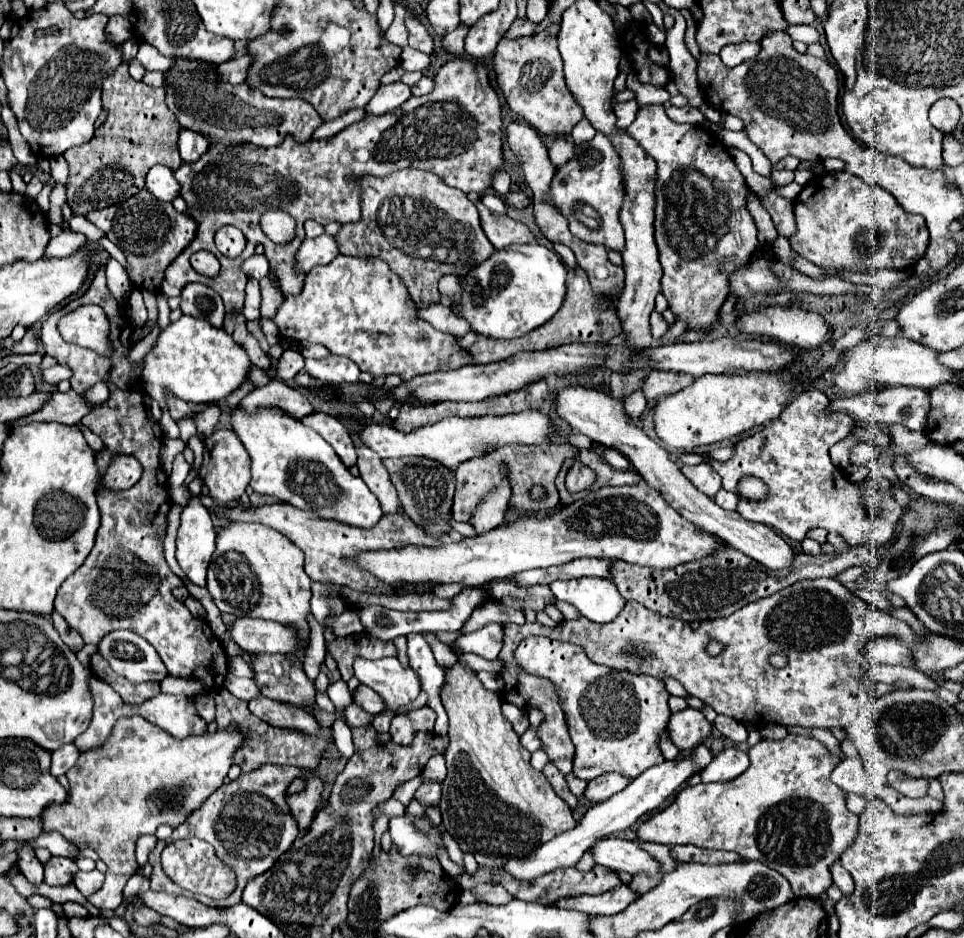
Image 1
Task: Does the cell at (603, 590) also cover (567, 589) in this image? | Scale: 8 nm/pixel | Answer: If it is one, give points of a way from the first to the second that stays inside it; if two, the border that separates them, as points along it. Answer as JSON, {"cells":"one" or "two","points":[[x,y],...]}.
{"cells":"one","points":[[584,595]]}

